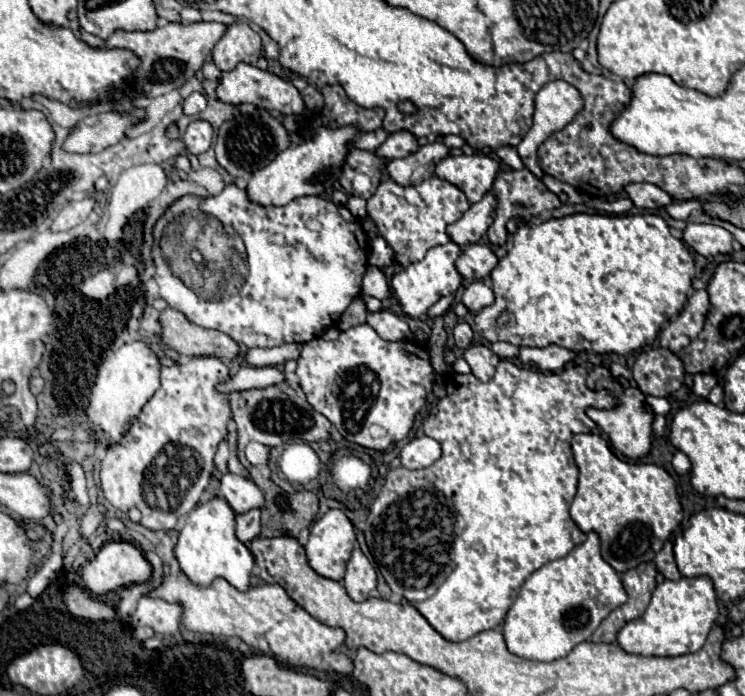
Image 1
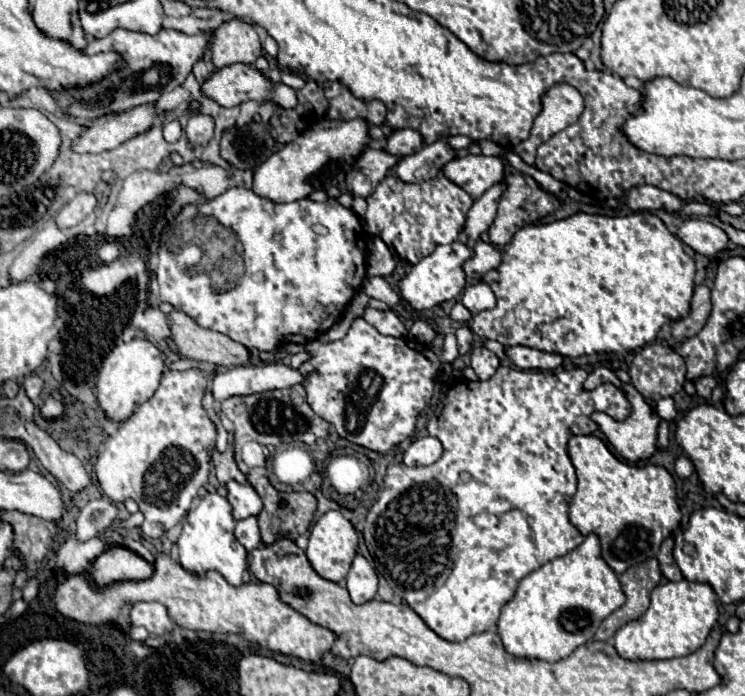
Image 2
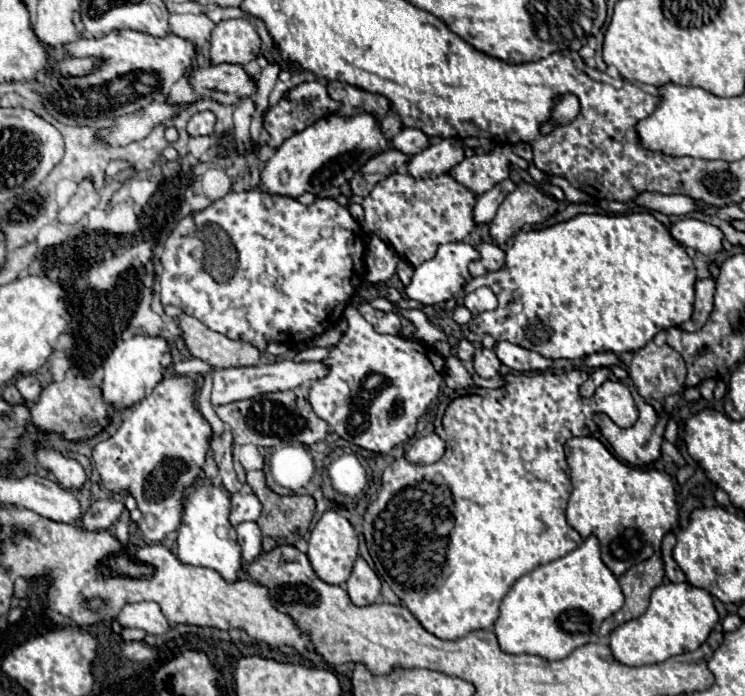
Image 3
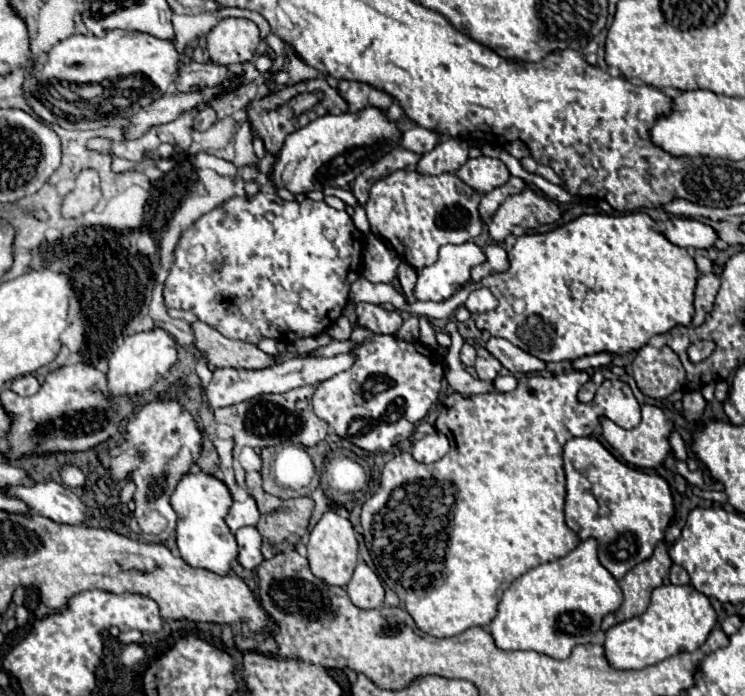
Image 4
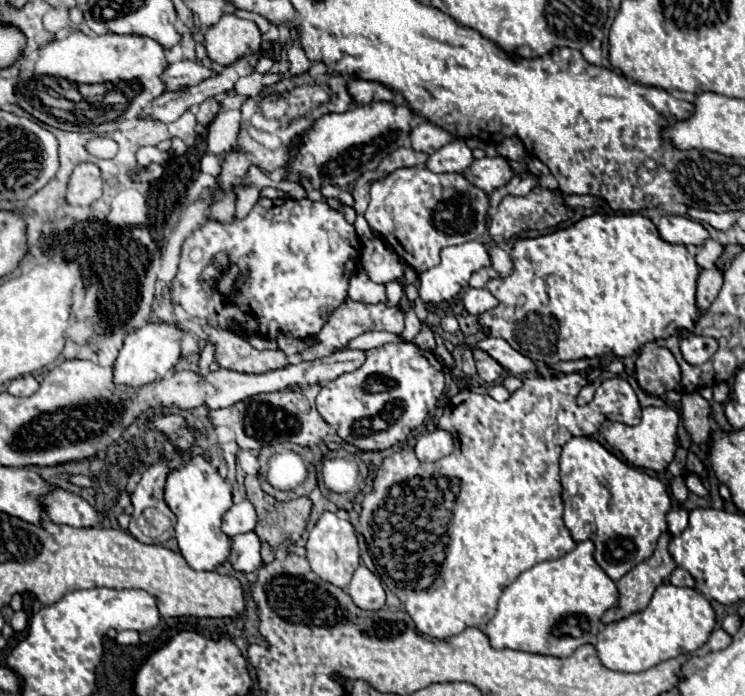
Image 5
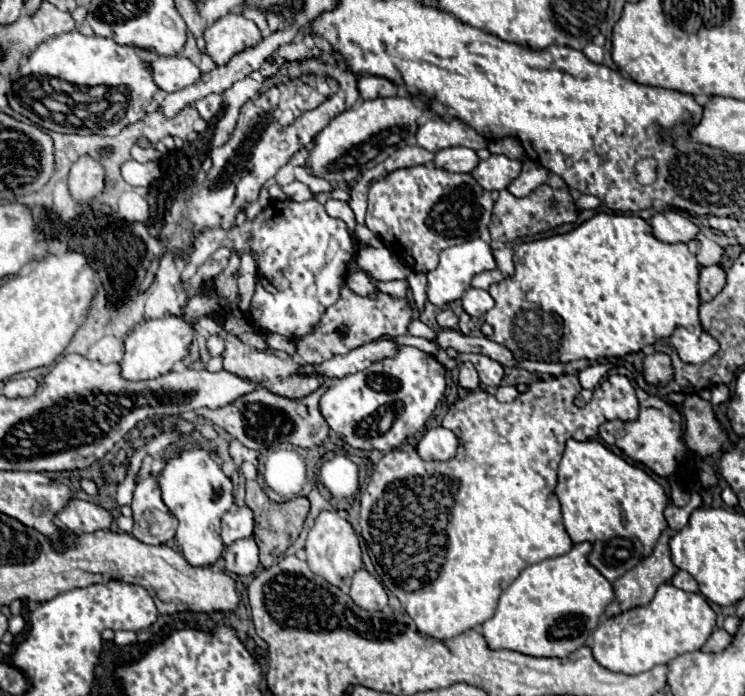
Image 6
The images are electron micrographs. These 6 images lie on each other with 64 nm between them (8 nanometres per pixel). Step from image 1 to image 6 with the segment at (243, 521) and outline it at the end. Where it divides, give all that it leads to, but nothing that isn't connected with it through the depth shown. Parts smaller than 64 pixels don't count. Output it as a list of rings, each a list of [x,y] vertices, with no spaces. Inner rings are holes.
[[[254,538],[238,540],[222,552],[224,568],[238,576],[250,576],[258,568],[258,546]]]

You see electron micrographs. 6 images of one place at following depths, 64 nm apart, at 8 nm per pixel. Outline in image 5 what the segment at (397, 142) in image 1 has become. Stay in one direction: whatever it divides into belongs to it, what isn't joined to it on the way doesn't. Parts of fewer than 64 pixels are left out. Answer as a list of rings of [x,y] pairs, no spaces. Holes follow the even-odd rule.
[[[432,122],[420,124],[420,126],[416,126],[410,132],[412,148],[414,150],[422,150],[422,152],[428,152],[428,154],[432,154],[434,150],[440,150],[444,144],[450,144],[456,138],[458,138],[456,134],[440,128],[438,124],[432,124]]]

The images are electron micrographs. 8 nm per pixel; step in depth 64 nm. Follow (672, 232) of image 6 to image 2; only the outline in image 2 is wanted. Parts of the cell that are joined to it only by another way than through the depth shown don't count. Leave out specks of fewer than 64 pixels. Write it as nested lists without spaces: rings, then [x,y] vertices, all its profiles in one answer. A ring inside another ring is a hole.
[[[686,218],[682,222],[682,226],[678,228],[676,236],[702,256],[714,256],[714,254],[722,252],[728,242],[728,236],[722,228],[718,228],[710,222],[694,220],[694,218]]]

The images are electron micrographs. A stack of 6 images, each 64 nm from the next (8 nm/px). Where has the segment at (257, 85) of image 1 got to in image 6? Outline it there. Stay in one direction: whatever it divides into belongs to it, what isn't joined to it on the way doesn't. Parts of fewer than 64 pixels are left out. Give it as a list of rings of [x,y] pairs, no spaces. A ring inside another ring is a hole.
[[[154,56],[148,66],[152,68],[152,78],[156,86],[164,92],[178,92],[190,84],[194,84],[202,72],[184,56],[180,58],[162,58]]]

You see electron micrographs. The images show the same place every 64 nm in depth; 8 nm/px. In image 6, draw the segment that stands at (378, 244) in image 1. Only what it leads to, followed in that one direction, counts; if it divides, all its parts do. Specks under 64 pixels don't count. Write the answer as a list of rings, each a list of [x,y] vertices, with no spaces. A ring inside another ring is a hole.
[[[364,248],[356,258],[364,272],[370,272],[376,280],[406,280],[410,268],[402,260],[394,258],[388,248]]]

